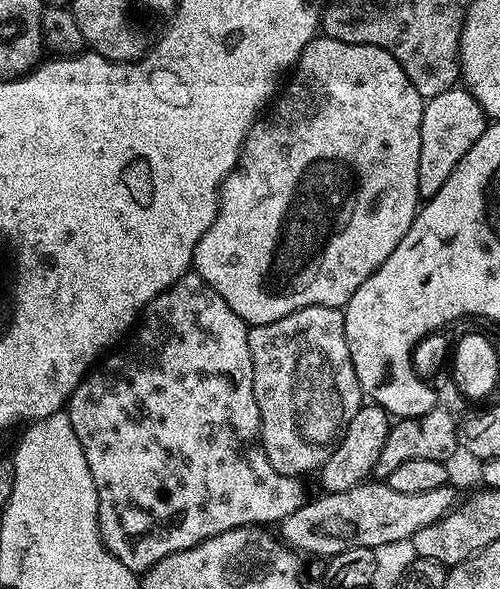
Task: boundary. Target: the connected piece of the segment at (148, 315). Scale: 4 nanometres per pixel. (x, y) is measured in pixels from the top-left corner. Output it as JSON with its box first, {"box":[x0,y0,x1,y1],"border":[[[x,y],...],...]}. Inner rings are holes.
{"box":[65,273,309,573],"border":[[[194,273],[184,275],[176,283],[164,288],[159,295],[148,298],[141,315],[142,318],[138,320],[130,338],[115,349],[120,351],[112,350],[106,357],[100,358],[97,365],[92,366],[83,380],[75,386],[75,391],[65,404],[73,433],[77,433],[81,449],[85,449],[89,473],[93,473],[93,485],[99,502],[99,537],[108,551],[113,552],[126,567],[136,573],[151,567],[169,553],[192,547],[217,533],[252,525],[282,524],[283,520],[297,513],[309,499],[309,494],[303,488],[302,478],[282,475],[277,473],[277,469],[273,469],[273,465],[269,465],[269,457],[259,438],[259,410],[257,397],[253,393],[253,357],[249,353],[248,324],[237,317],[237,313],[233,313],[229,305],[225,305],[223,298],[201,276]]]}

